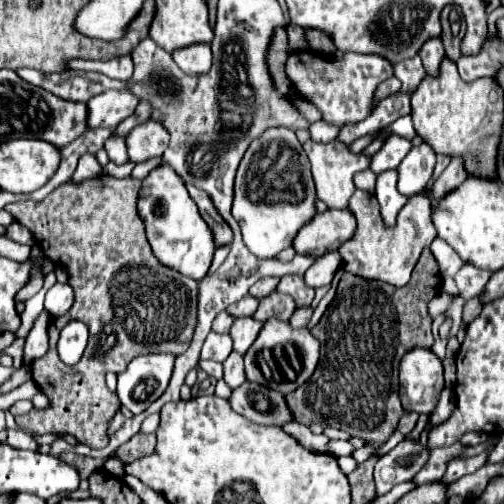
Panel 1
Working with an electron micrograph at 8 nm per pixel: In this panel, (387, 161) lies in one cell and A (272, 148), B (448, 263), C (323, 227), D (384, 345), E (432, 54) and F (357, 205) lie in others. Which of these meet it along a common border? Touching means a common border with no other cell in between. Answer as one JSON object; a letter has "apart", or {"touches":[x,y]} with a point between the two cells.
{"A":"apart","B":"apart","C":"apart","D":"apart","E":"apart","F":"apart"}

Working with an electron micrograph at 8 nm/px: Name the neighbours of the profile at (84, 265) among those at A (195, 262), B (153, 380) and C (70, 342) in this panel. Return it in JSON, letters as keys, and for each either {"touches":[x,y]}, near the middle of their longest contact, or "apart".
{"A":{"touches":[149,242]},"B":{"touches":[145,354]},"C":{"touches":[85,346]}}

